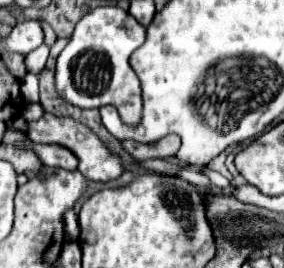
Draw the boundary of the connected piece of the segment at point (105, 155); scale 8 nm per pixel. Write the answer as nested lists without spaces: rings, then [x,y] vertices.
[[[44,112],[42,118],[34,120],[34,122],[26,122],[26,134],[32,142],[36,144],[62,144],[62,146],[68,146],[76,158],[80,160],[78,164],[78,170],[88,178],[88,180],[96,180],[96,182],[108,182],[108,180],[116,180],[122,176],[122,172],[126,172],[126,166],[124,162],[120,160],[118,154],[114,154],[102,140],[96,132],[92,132],[86,124],[66,116],[56,116],[52,112]]]

